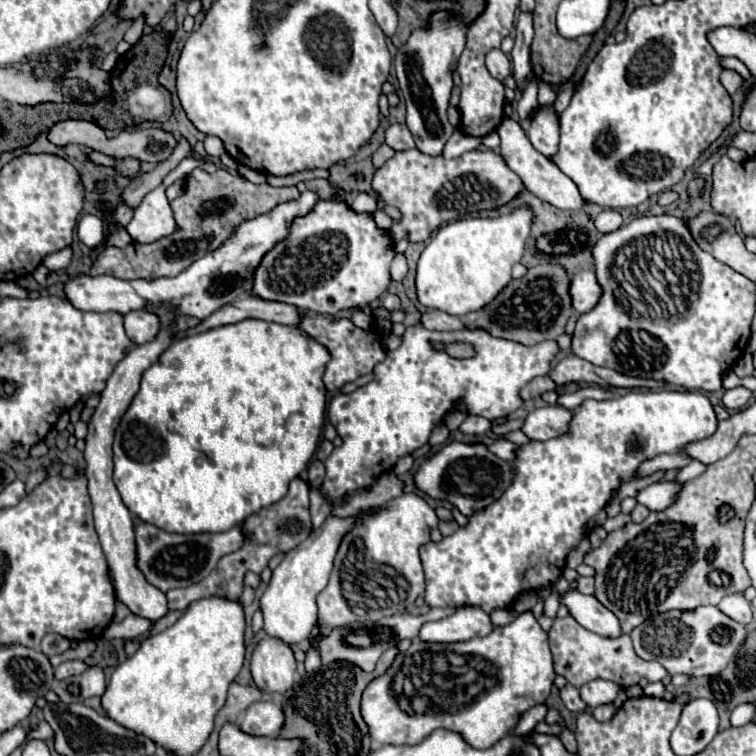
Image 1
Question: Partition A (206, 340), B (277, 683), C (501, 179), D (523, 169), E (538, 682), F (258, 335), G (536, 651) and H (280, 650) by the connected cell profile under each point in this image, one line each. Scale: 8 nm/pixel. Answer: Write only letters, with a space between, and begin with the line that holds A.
A F
B H
C
D
E G

